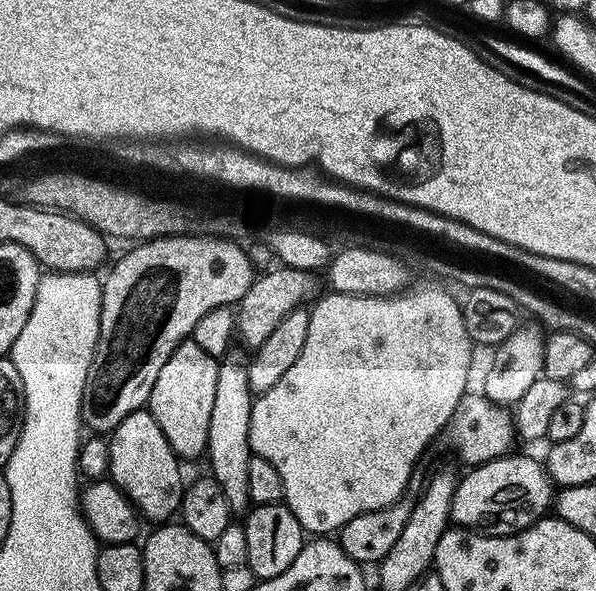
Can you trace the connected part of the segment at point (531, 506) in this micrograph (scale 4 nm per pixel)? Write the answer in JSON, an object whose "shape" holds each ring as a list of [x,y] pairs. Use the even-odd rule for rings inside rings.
{"shape":[[[516,455],[471,467],[467,476],[459,479],[450,511],[450,519],[457,527],[481,530],[488,536],[514,536],[551,511],[556,488],[545,467],[530,456]]]}

